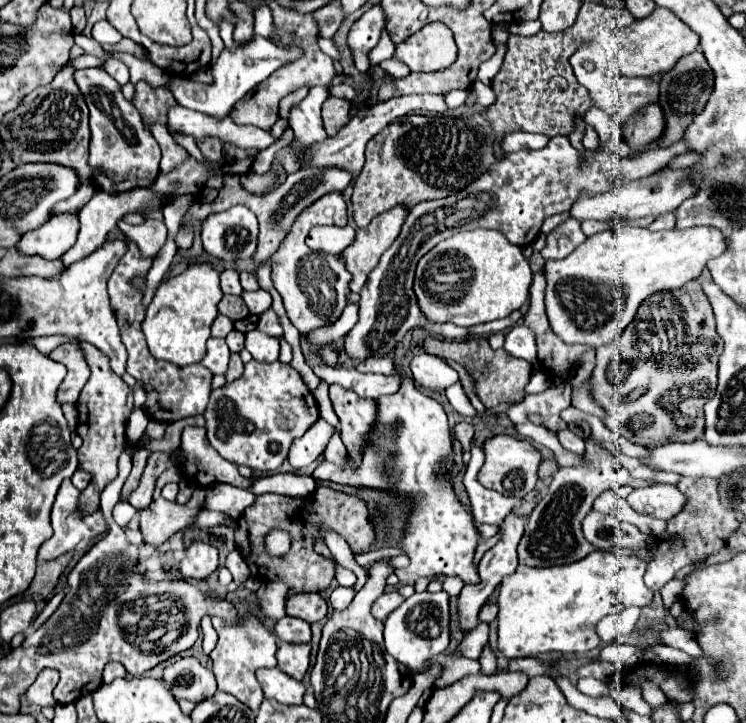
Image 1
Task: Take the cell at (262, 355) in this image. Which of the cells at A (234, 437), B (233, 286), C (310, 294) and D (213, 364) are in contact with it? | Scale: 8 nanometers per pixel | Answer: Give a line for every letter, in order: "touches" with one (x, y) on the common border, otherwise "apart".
A: touches (264, 362)
B: apart
C: apart
D: apart

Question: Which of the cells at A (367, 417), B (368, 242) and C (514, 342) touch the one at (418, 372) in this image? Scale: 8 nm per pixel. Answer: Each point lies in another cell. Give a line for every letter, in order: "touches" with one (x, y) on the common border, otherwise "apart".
A: apart
B: apart
C: apart

